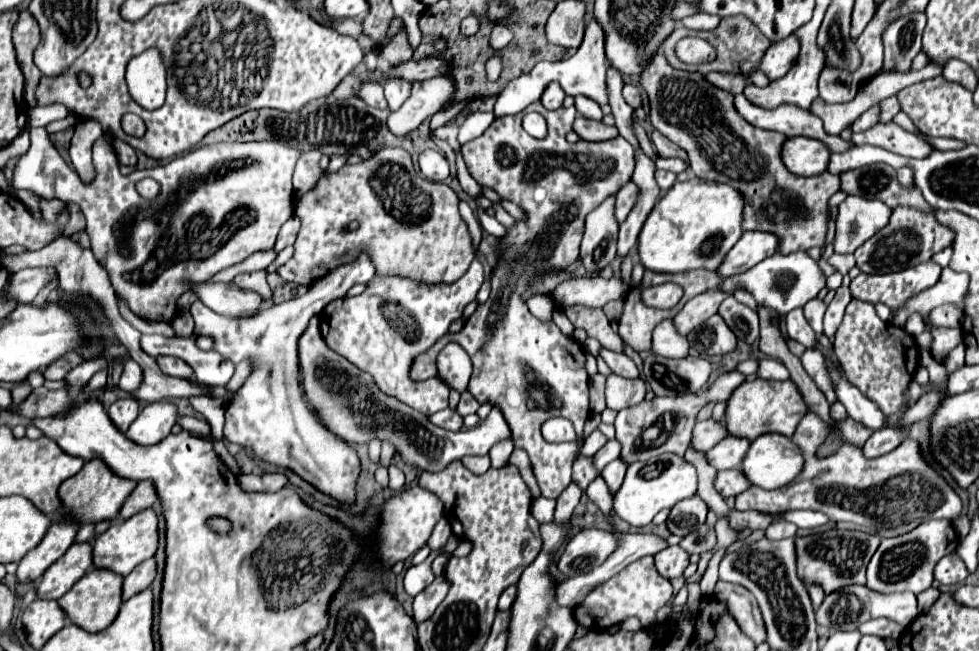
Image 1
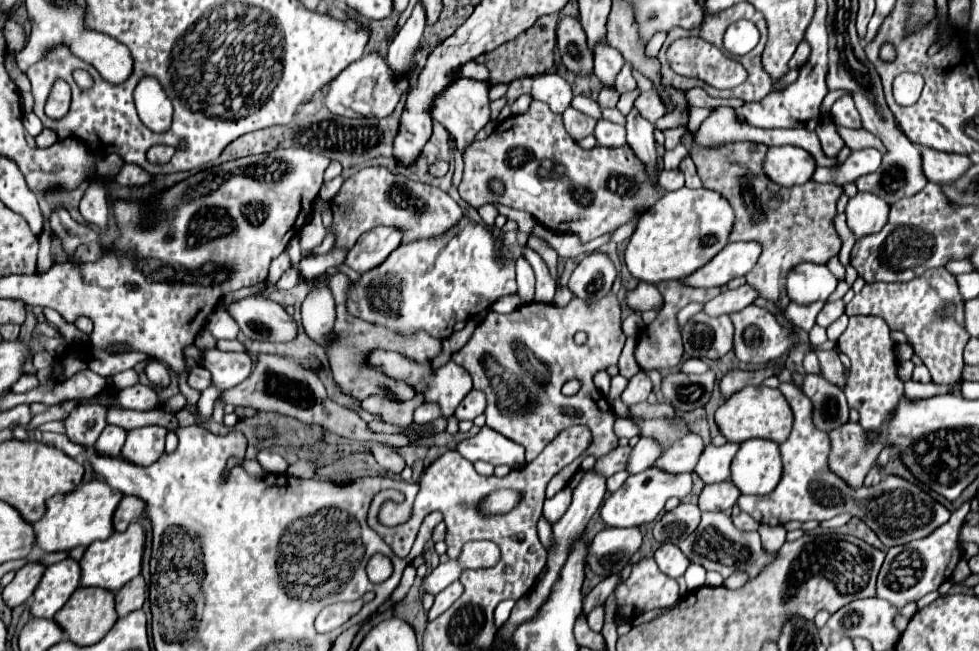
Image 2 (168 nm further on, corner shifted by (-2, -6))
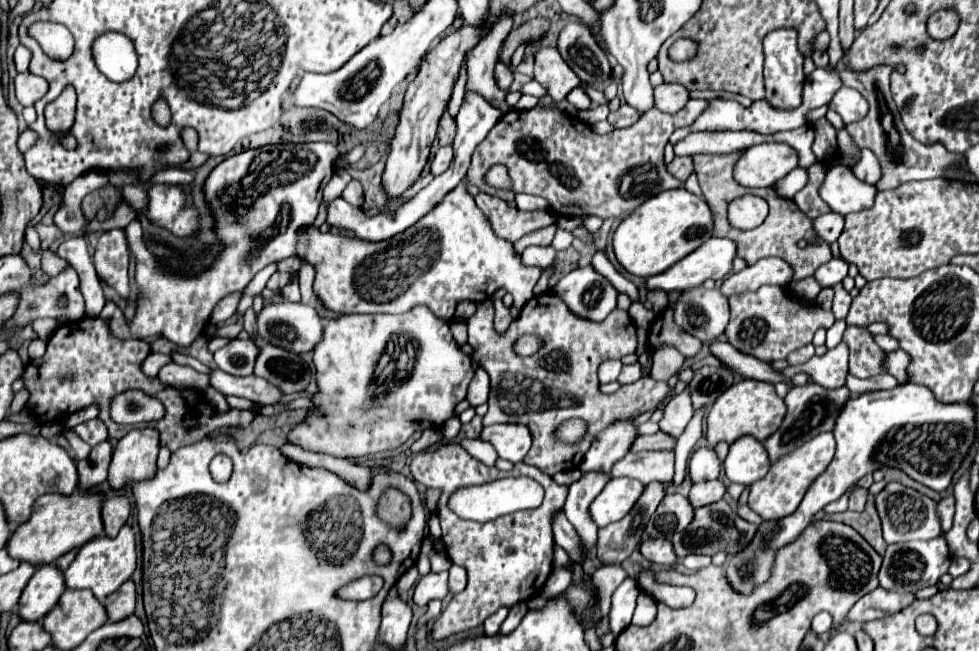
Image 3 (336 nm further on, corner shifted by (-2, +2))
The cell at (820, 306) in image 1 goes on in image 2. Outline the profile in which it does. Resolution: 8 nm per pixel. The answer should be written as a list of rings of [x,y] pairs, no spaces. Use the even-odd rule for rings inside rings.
[[[839,299],[839,301],[827,301],[823,305],[823,309],[819,311],[817,315],[817,325],[821,327],[829,327],[837,317],[841,317],[845,313],[845,303]]]

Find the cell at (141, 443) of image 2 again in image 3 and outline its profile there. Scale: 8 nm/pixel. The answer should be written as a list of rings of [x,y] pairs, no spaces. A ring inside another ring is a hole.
[[[133,429],[115,447],[109,465],[109,485],[119,491],[135,481],[155,475],[159,453],[159,433],[155,429]]]

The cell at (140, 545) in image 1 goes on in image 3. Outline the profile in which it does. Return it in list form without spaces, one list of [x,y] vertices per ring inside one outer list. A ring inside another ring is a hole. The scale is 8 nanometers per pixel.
[[[123,525],[117,537],[107,537],[99,535],[93,541],[85,543],[71,565],[65,569],[63,579],[67,589],[91,589],[93,595],[103,601],[107,595],[111,595],[119,585],[123,585],[135,571],[135,533],[129,525]]]

